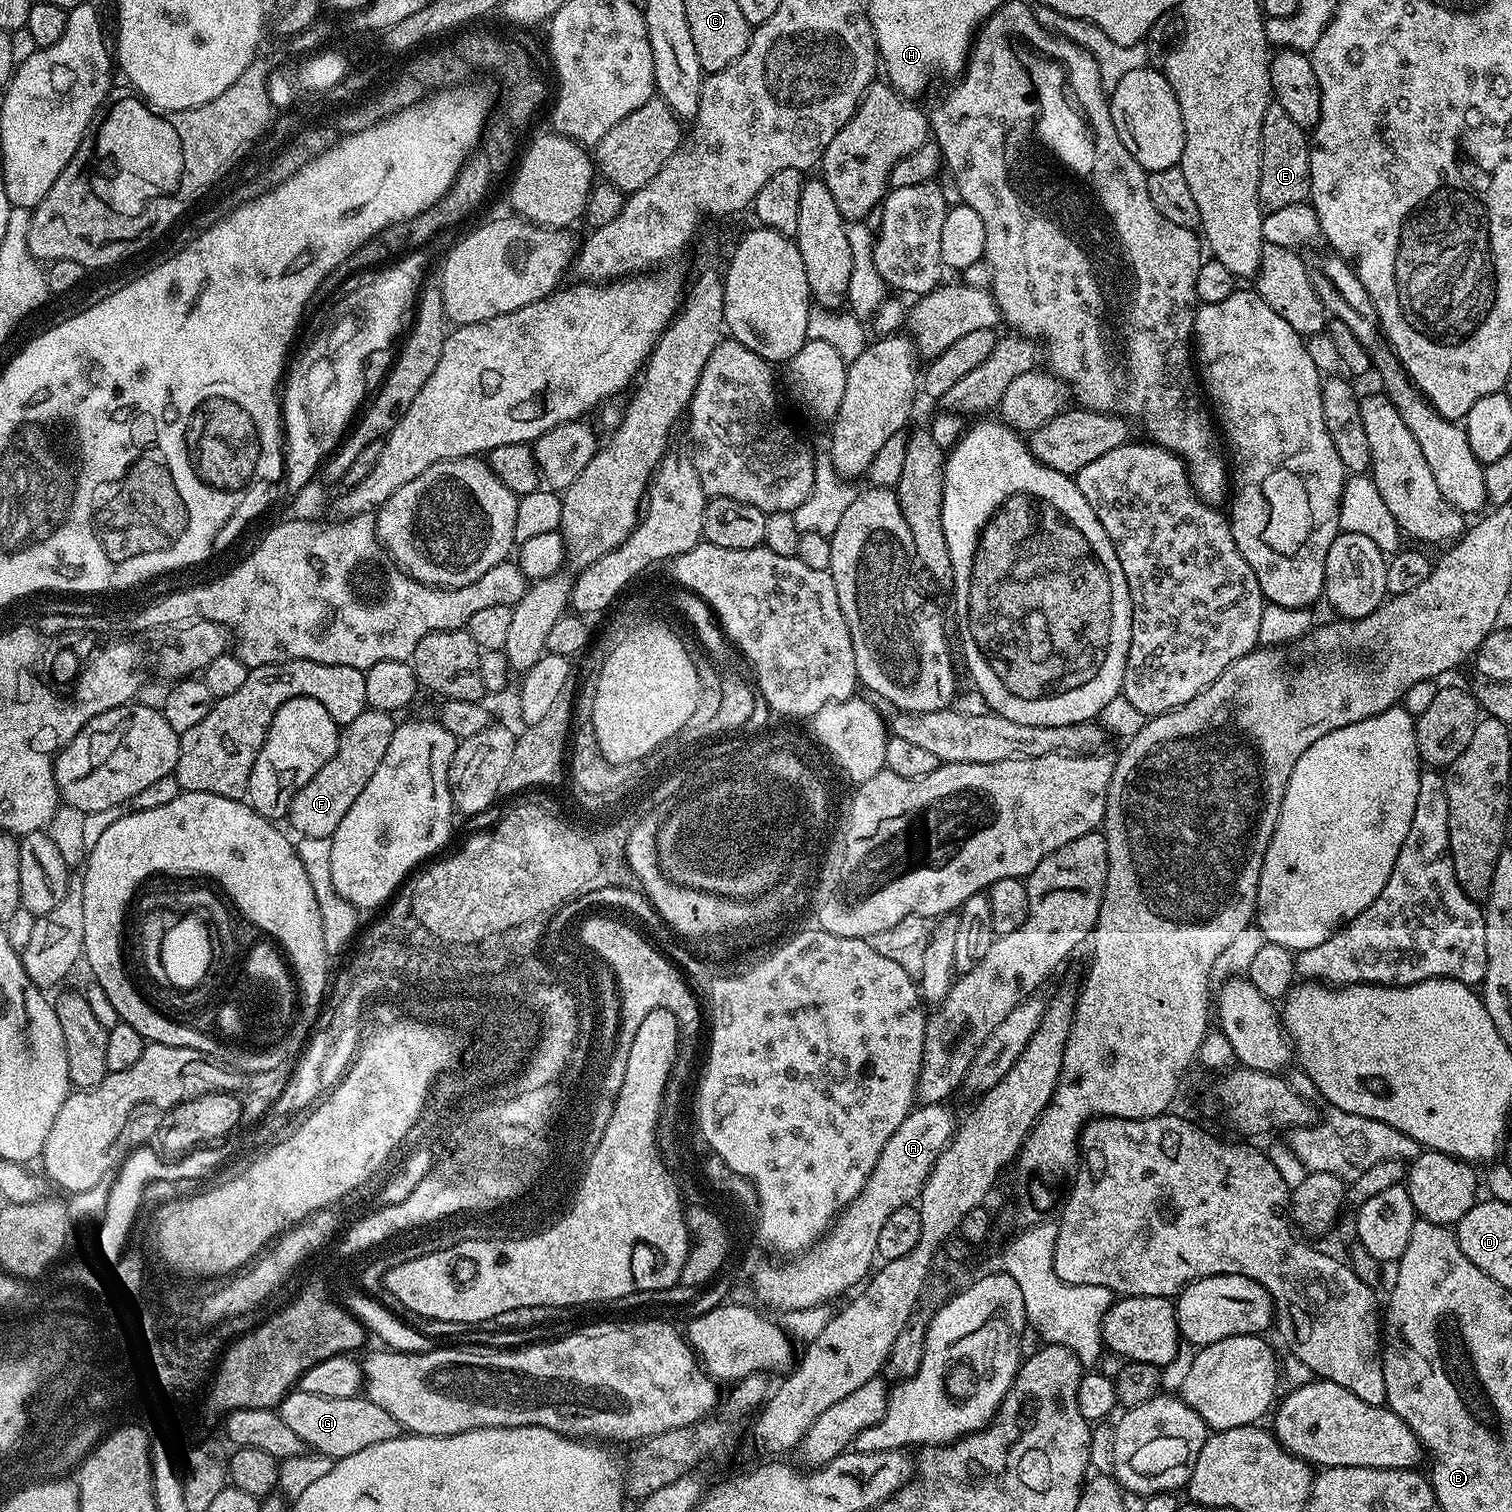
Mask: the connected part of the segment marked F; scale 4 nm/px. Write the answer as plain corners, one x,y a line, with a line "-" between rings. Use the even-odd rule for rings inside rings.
365,708
354,722
340,728
340,741
334,750
334,758
294,794
292,805
288,807
287,823
297,828
300,836
314,838
331,838
334,830
338,830
338,822
346,818
346,810
354,806
358,794
370,782
374,770
378,770
378,762
382,762
382,754
386,754
386,746
390,746
390,738
394,738
397,721
393,713
379,712
377,708

